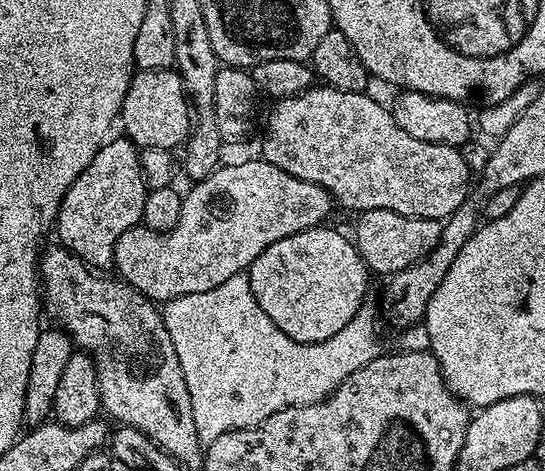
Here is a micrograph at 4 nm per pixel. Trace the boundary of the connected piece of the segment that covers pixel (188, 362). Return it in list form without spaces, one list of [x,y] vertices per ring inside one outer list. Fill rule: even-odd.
[[[238,273],[233,275],[233,279],[225,279],[225,283],[213,287],[213,291],[201,291],[197,295],[185,295],[166,302],[161,312],[185,375],[185,387],[189,387],[193,423],[197,423],[197,435],[204,443],[229,431],[251,429],[285,407],[312,405],[326,399],[346,377],[353,375],[353,371],[365,367],[365,363],[381,353],[379,333],[375,330],[375,309],[371,303],[363,304],[357,315],[349,319],[349,323],[341,327],[333,339],[302,345],[289,339],[289,335],[281,332],[273,319],[261,311],[247,273]]]

